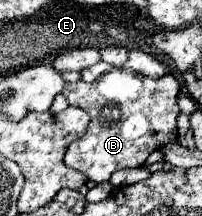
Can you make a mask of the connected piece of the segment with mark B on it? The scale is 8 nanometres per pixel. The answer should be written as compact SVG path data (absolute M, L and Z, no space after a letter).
M110 69L106 71L100 79L96 79L94 83L86 83L86 81L76 81L76 83L66 83L62 95L68 99L70 105L78 105L82 107L88 115L90 115L90 127L86 131L86 137L82 137L80 141L73 142L69 145L64 157L64 163L80 173L84 173L90 181L94 183L102 183L108 181L110 175L116 169L124 169L124 167L142 167L148 159L148 155L174 141L178 131L176 131L176 119L180 113L178 107L178 95L180 95L180 83L176 81L174 75L164 75L160 79L150 79L144 75L138 75L134 71L128 69Z

